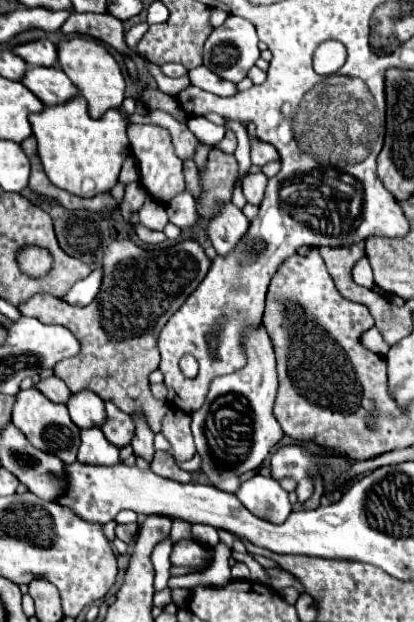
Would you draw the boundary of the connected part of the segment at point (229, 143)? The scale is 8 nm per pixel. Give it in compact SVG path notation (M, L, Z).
M226 127L226 135L224 135L224 139L220 143L216 143L216 147L226 151L226 153L234 153L234 149L236 149L236 135L234 135L234 131L230 127Z

